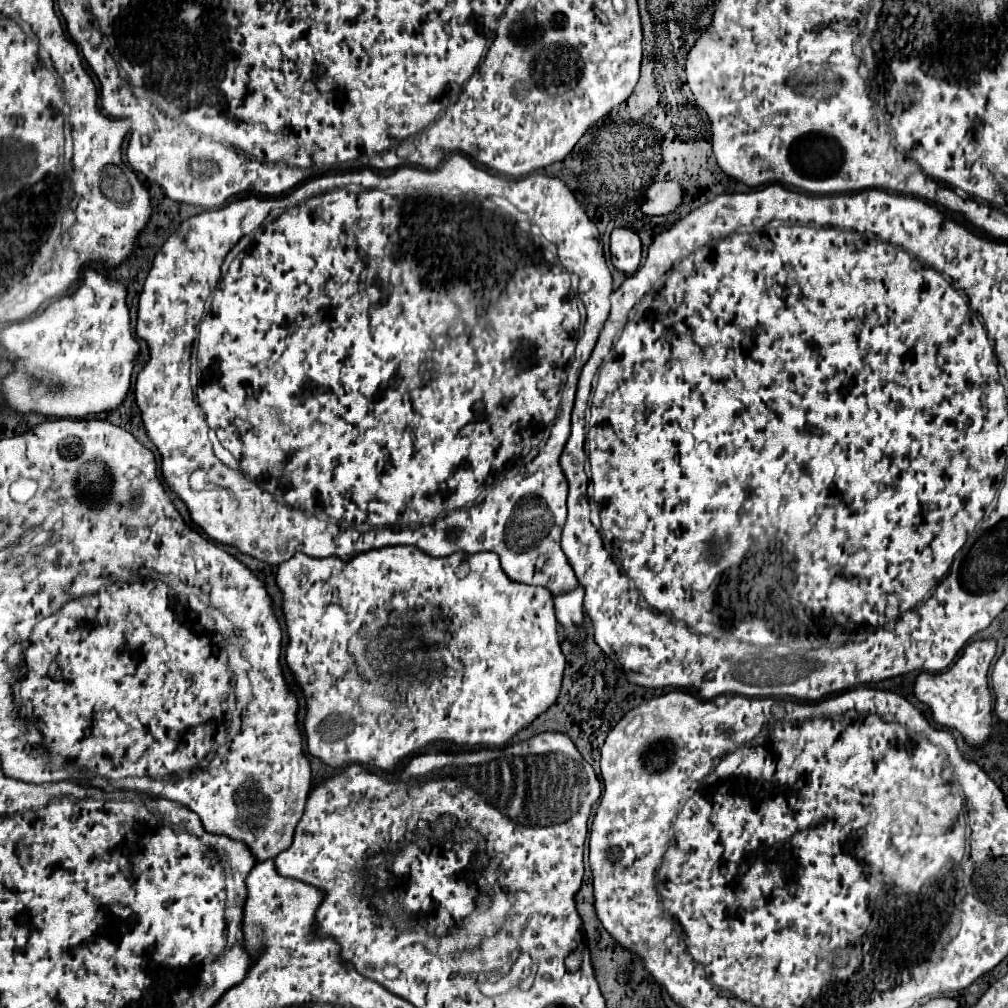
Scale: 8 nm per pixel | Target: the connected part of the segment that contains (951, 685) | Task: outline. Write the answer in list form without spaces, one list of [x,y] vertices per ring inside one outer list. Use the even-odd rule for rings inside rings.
[[[982,639],[970,643],[952,669],[942,673],[920,673],[914,683],[914,697],[928,705],[932,719],[946,729],[958,731],[972,749],[984,749],[992,737],[992,695],[988,687],[988,667],[996,655],[996,641]]]

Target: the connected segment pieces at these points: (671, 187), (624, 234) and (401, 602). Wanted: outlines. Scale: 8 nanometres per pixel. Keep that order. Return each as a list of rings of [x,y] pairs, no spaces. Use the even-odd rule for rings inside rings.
[[[658,181],[646,189],[642,211],[646,215],[668,215],[676,211],[686,197],[686,191],[676,181]]]
[[[614,229],[612,231],[612,243],[610,243],[610,261],[616,271],[622,271],[626,275],[636,273],[640,265],[642,249],[640,239],[630,229]]]
[[[400,545],[400,547],[382,547],[382,549],[374,549],[374,551],[366,551],[366,553],[358,553],[358,555],[354,555],[354,557],[352,557],[352,559],[350,559],[350,561],[342,561],[342,559],[340,559],[340,557],[326,557],[326,559],[312,559],[312,557],[308,557],[308,555],[304,555],[304,553],[296,553],[296,555],[294,555],[294,557],[292,557],[292,559],[290,559],[290,561],[286,561],[286,563],[282,563],[282,565],[280,565],[280,567],[278,567],[278,573],[276,573],[276,585],[278,585],[278,589],[280,589],[280,591],[282,591],[282,611],[284,611],[284,619],[286,619],[286,629],[288,629],[288,645],[286,645],[286,665],[288,665],[288,669],[290,669],[290,673],[292,673],[292,675],[294,675],[294,681],[296,681],[296,685],[298,685],[298,687],[300,687],[300,689],[302,689],[302,693],[304,693],[304,699],[306,699],[306,717],[304,717],[304,733],[306,733],[306,743],[308,743],[308,753],[310,753],[310,755],[314,755],[314,757],[318,757],[318,759],[320,759],[320,761],[322,761],[322,763],[326,763],[326,765],[328,765],[328,767],[332,767],[332,769],[342,769],[342,767],[348,767],[348,765],[352,765],[352,763],[358,763],[358,765],[364,765],[364,766],[369,766],[369,765],[370,765],[370,766],[372,766],[372,767],[376,767],[376,769],[380,769],[380,771],[382,771],[382,772],[383,772],[383,773],[386,773],[386,774],[392,774],[392,773],[394,773],[394,772],[395,772],[395,771],[396,771],[396,770],[395,770],[395,769],[396,769],[396,767],[398,767],[398,761],[402,761],[402,759],[406,759],[406,757],[410,757],[410,755],[416,755],[416,753],[420,753],[420,751],[422,751],[422,749],[424,749],[424,747],[428,747],[428,745],[432,745],[432,743],[454,743],[454,745],[462,745],[462,747],[476,747],[476,745],[482,745],[482,747],[486,747],[486,745],[488,745],[488,747],[502,747],[502,745],[506,745],[506,743],[508,743],[508,741],[510,741],[510,739],[512,739],[512,737],[514,737],[514,735],[516,735],[516,733],[518,733],[518,731],[520,731],[520,729],[524,729],[524,727],[526,727],[526,725],[528,725],[528,723],[532,723],[532,721],[534,721],[534,719],[536,719],[536,717],[540,717],[540,715],[542,715],[542,713],[546,713],[546,711],[548,711],[548,709],[550,709],[550,707],[552,707],[552,705],[554,705],[554,703],[556,703],[556,699],[558,699],[558,693],[560,693],[560,687],[562,687],[562,677],[564,677],[564,665],[566,665],[566,661],[564,661],[564,655],[562,655],[562,651],[560,651],[560,641],[558,641],[558,619],[556,619],[556,611],[554,611],[554,599],[552,599],[552,593],[548,593],[548,589],[544,589],[544,587],[530,587],[530,585],[522,585],[522,583],[514,583],[514,581],[510,581],[510,579],[508,579],[508,577],[506,577],[506,573],[502,573],[502,567],[500,567],[500,561],[498,561],[498,557],[496,557],[496,553],[488,553],[488,551],[482,551],[482,553],[476,553],[476,555],[468,555],[468,553],[454,553],[454,555],[450,555],[450,557],[438,557],[438,558],[436,558],[436,557],[430,557],[430,555],[428,555],[428,553],[424,553],[424,551],[420,551],[420,549],[418,549],[418,547],[412,547],[412,545]],[[424,607],[430,607],[430,609],[432,609],[432,611],[434,611],[434,609],[440,609],[440,611],[442,611],[442,615],[444,615],[444,617],[448,617],[448,619],[452,619],[452,625],[450,625],[450,629],[448,629],[448,633],[446,633],[446,645],[448,645],[448,649],[450,649],[450,651],[452,651],[452,653],[454,653],[454,657],[458,657],[458,659],[460,659],[460,661],[462,661],[462,663],[464,663],[464,667],[466,667],[466,669],[464,669],[464,673],[456,673],[456,671],[452,671],[452,669],[448,669],[448,671],[440,671],[440,669],[432,669],[432,673],[428,673],[428,669],[424,669],[424,671],[422,671],[422,667],[426,667],[426,657],[424,657],[424,653],[422,653],[422,651],[420,651],[420,645],[418,645],[418,643],[416,643],[416,641],[414,641],[414,639],[413,639],[413,633],[412,633],[412,629],[411,629],[411,626],[409,626],[409,625],[407,625],[407,624],[406,624],[406,626],[405,626],[405,628],[404,628],[404,629],[405,629],[405,636],[406,636],[406,637],[408,637],[408,638],[409,638],[409,639],[410,639],[410,641],[408,641],[408,643],[402,643],[402,645],[393,645],[393,644],[392,644],[392,643],[390,643],[390,645],[387,645],[387,642],[388,642],[388,640],[385,640],[385,639],[384,639],[384,636],[383,636],[383,634],[384,634],[384,635],[385,635],[385,634],[386,634],[386,630],[387,630],[387,629],[389,629],[389,628],[391,628],[391,627],[395,627],[395,628],[401,628],[401,627],[402,627],[402,620],[401,620],[401,619],[399,619],[399,618],[398,618],[398,619],[396,619],[396,620],[395,620],[395,621],[391,621],[391,620],[390,620],[390,621],[388,621],[388,622],[387,622],[387,621],[386,621],[386,619],[388,619],[388,617],[389,617],[389,616],[390,616],[390,614],[391,614],[391,613],[392,613],[392,612],[393,612],[393,611],[397,611],[397,612],[398,612],[398,613],[403,613],[403,612],[406,612],[406,614],[407,614],[407,615],[408,615],[408,617],[407,617],[407,620],[406,620],[406,621],[407,621],[407,623],[412,623],[412,622],[411,622],[411,621],[410,621],[410,616],[411,616],[411,615],[412,615],[412,614],[413,614],[413,613],[414,613],[414,612],[415,612],[415,611],[414,611],[414,610],[411,610],[411,609],[424,609]],[[374,621],[379,621],[379,622],[382,622],[382,623],[383,623],[383,624],[381,624],[381,628],[382,628],[382,631],[381,631],[381,633],[382,633],[382,635],[381,635],[381,636],[378,636],[378,637],[375,637],[375,639],[376,639],[376,638],[380,638],[380,639],[379,639],[379,643],[378,643],[378,646],[377,646],[377,648],[376,648],[376,653],[374,653],[374,654],[372,654],[372,655],[367,655],[367,656],[366,656],[366,658],[367,658],[367,657],[368,657],[368,658],[370,658],[370,660],[371,660],[371,661],[380,661],[380,660],[381,660],[381,658],[382,658],[382,657],[389,657],[389,656],[390,656],[390,655],[392,655],[392,658],[393,658],[393,659],[394,659],[394,660],[395,660],[395,661],[400,661],[400,666],[399,666],[399,667],[398,667],[398,670],[399,670],[399,671],[402,671],[402,673],[404,673],[404,675],[405,675],[405,677],[406,677],[406,678],[407,678],[407,679],[408,679],[408,683],[406,683],[406,681],[404,681],[404,679],[400,679],[400,677],[398,677],[398,673],[388,673],[388,671],[384,671],[384,669],[376,669],[376,667],[372,667],[372,673],[370,673],[370,677],[368,677],[368,679],[366,679],[366,677],[364,677],[364,673],[362,673],[362,671],[360,671],[360,667],[358,667],[358,665],[356,665],[356,663],[354,663],[354,657],[352,657],[352,655],[350,655],[350,653],[348,653],[348,649],[346,649],[346,643],[348,643],[348,639],[350,639],[350,637],[352,637],[352,635],[354,635],[354,633],[358,633],[358,631],[360,631],[360,627],[362,627],[362,625],[366,625],[366,623],[372,623],[372,622],[374,622]]]

